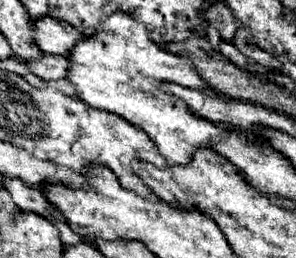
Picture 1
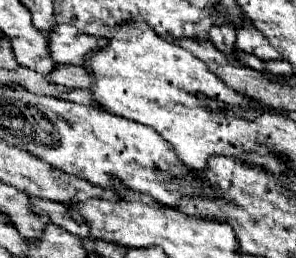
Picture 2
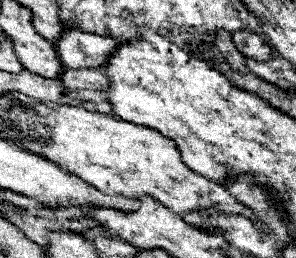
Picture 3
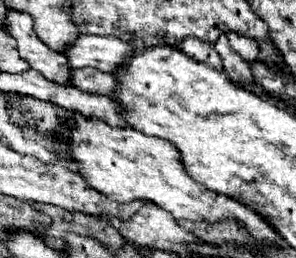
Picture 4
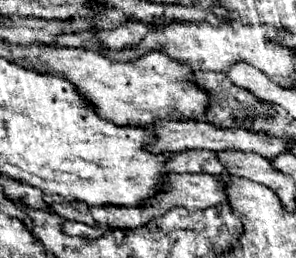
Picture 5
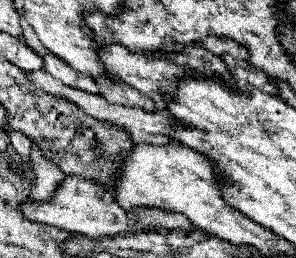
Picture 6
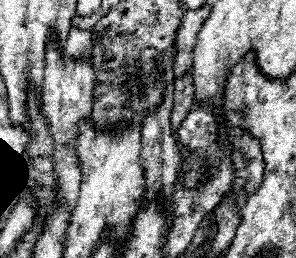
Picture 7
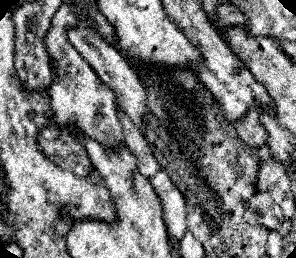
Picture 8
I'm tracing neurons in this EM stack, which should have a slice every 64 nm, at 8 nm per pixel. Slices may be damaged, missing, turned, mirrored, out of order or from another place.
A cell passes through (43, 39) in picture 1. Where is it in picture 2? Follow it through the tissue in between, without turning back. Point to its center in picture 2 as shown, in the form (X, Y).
(67, 46)

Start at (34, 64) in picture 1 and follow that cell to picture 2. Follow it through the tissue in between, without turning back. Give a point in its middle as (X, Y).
(75, 77)

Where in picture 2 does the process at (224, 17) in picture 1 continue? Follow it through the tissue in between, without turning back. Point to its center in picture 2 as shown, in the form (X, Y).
(223, 36)

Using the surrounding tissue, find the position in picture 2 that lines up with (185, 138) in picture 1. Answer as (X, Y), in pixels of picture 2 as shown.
(194, 136)

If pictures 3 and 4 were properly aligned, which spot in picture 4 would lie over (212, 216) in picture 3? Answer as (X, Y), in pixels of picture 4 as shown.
(209, 217)

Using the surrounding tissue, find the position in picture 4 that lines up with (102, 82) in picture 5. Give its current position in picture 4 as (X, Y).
(180, 188)

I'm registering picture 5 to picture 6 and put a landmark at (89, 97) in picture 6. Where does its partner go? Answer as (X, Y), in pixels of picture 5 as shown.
(212, 145)

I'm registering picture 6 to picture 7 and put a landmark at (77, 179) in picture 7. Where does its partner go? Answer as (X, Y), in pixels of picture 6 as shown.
(188, 224)

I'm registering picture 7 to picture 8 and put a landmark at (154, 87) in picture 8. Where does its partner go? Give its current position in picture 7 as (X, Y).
(129, 149)

